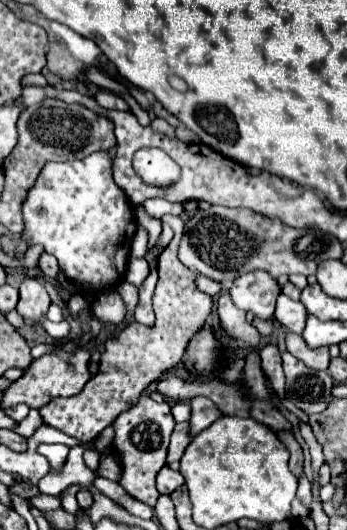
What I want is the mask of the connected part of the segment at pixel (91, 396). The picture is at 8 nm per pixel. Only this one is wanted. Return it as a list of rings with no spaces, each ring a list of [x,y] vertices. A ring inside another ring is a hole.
[[[163,216],[161,222],[169,224],[175,236],[157,258],[159,282],[153,294],[153,310],[157,316],[155,324],[129,324],[119,332],[117,338],[109,338],[105,342],[105,352],[101,354],[99,372],[85,384],[85,390],[73,398],[53,398],[53,402],[39,410],[45,424],[59,428],[77,440],[94,441],[103,428],[113,424],[123,410],[129,410],[139,400],[149,382],[159,380],[165,370],[179,364],[189,340],[205,326],[213,310],[213,300],[209,294],[197,288],[197,276],[177,258],[177,246],[183,236],[183,220],[179,216]]]

